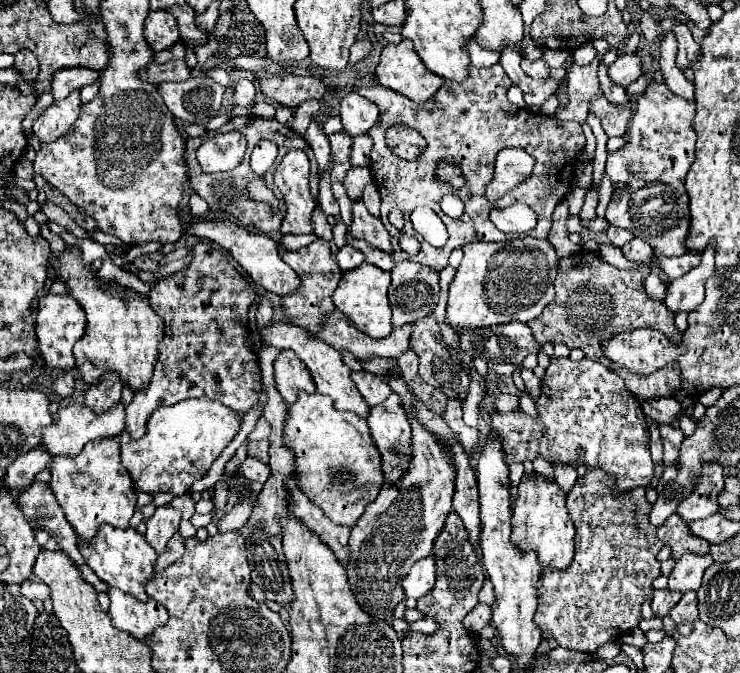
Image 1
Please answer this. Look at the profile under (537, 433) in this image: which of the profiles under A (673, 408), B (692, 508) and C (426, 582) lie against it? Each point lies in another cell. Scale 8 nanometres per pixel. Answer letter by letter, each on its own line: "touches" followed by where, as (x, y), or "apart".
A: touches (641, 410)
B: apart
C: apart

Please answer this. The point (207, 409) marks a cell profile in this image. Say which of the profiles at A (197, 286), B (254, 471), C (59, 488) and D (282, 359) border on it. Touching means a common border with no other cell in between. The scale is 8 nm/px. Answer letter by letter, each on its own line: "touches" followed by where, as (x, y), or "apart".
A: touches (175, 404)
B: apart
C: touches (124, 465)
D: apart

